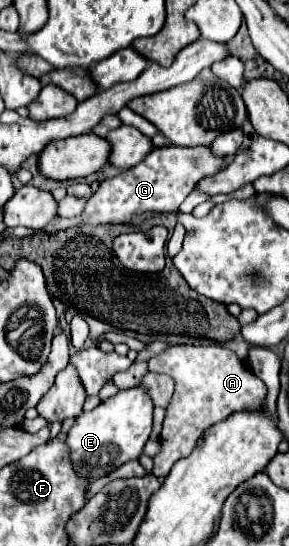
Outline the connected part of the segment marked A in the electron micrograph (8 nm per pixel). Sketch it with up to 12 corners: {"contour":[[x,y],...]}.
{"contour":[[221,343],[169,347],[147,369],[175,381],[153,475],[205,429],[259,409],[265,383]]}

